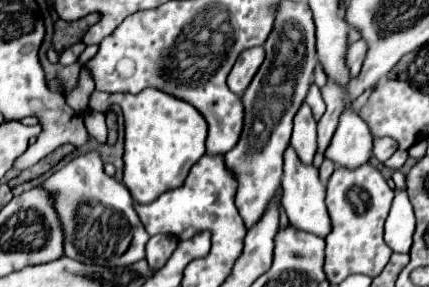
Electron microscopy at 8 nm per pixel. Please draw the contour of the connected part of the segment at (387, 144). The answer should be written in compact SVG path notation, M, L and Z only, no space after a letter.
M377 138L375 146L373 146L373 154L379 162L385 162L387 158L393 156L393 152L397 150L397 142L389 140L389 138Z

